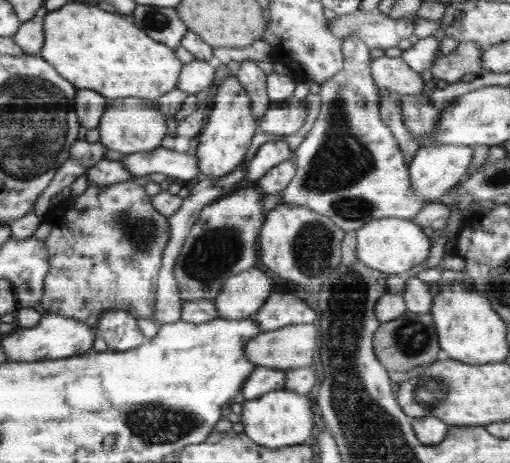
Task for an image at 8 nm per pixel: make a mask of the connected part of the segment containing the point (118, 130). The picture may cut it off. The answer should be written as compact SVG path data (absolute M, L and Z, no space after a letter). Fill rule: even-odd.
M145 106L109 108L103 113L98 126L100 142L108 149L117 150L125 155L159 148L163 137L168 134L167 117L162 112Z

